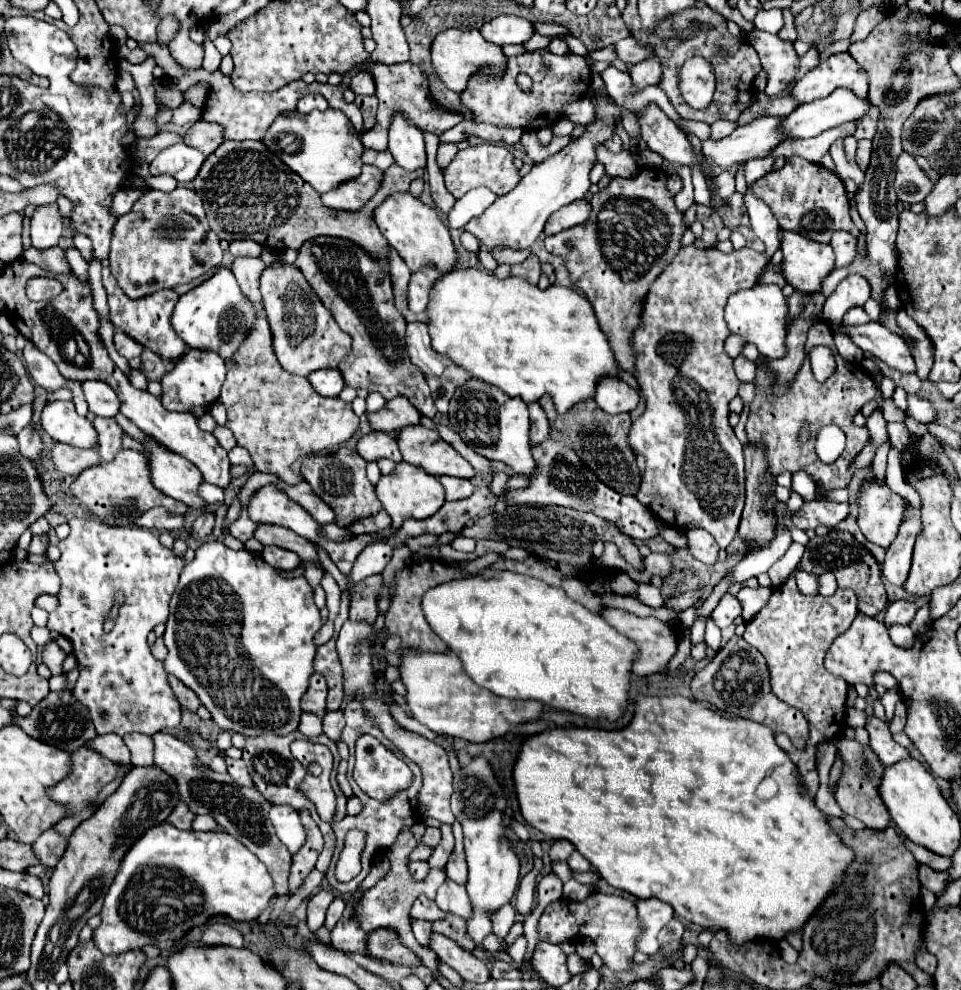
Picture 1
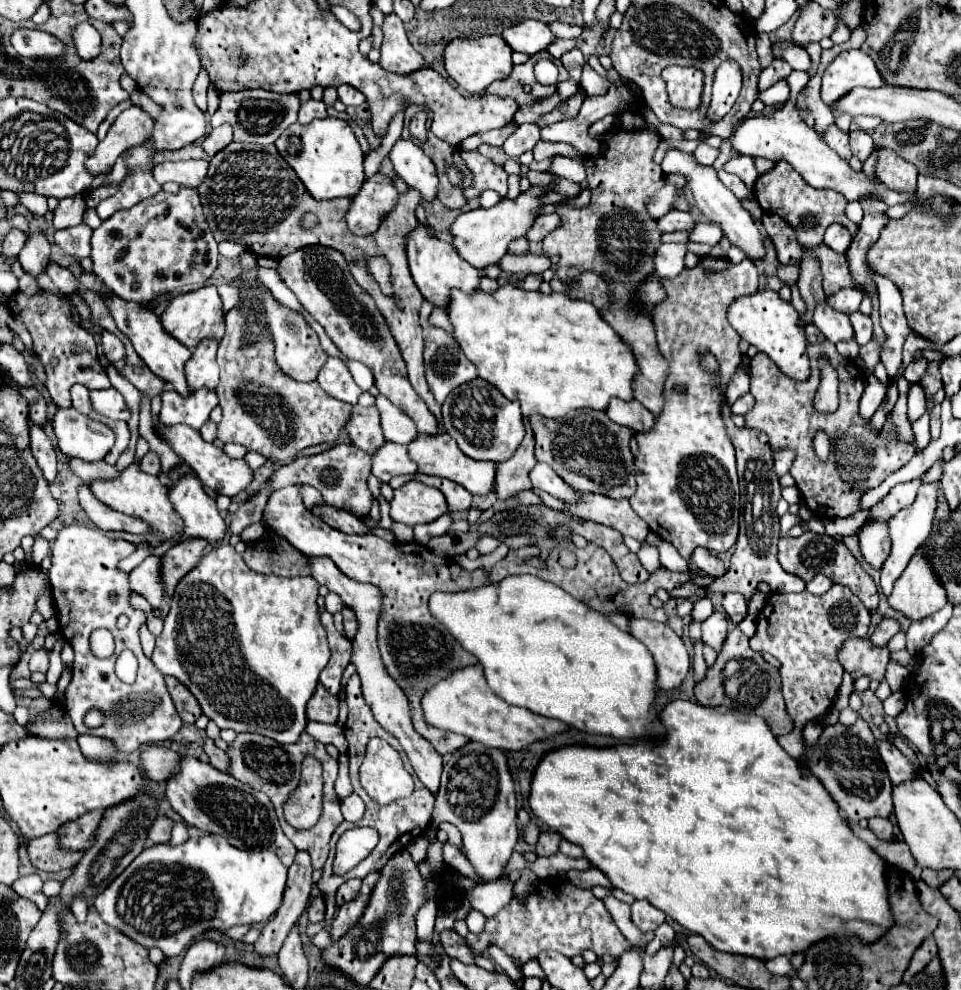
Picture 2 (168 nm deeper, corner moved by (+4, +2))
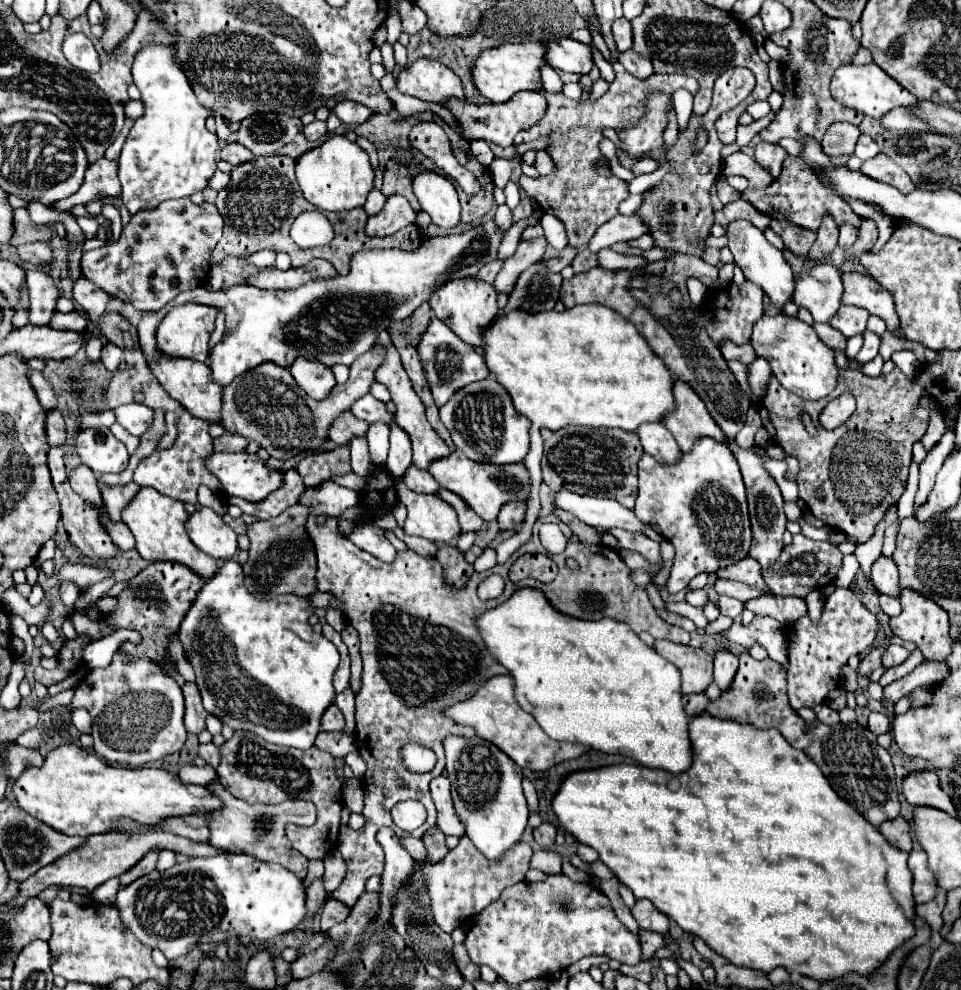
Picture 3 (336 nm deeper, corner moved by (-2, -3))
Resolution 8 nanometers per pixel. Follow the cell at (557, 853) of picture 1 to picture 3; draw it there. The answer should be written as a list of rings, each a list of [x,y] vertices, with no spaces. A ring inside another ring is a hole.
[[[541,823],[537,829],[533,829],[533,837],[543,849],[555,847],[555,833],[557,833],[557,829],[551,823]]]

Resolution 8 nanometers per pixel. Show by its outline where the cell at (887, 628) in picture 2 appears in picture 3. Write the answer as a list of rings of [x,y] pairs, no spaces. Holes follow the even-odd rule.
[[[889,639],[883,641],[883,647],[881,647],[881,649],[875,649],[875,647],[873,647],[873,649],[863,657],[863,661],[861,661],[857,673],[863,675],[863,677],[869,677],[873,669],[881,667],[881,655],[883,655],[883,651],[885,651],[887,647],[889,647]]]

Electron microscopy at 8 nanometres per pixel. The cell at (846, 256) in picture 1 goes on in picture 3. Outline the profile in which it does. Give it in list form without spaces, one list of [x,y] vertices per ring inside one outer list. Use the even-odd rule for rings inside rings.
[[[849,223],[841,225],[841,235],[839,235],[839,247],[843,247],[843,249],[851,247],[851,245],[855,243],[857,235],[859,235],[859,229],[857,229],[855,225],[849,225]]]

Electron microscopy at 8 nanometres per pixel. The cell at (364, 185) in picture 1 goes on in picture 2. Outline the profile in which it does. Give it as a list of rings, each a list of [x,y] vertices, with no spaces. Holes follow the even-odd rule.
[[[377,172],[371,178],[365,178],[357,196],[351,198],[347,210],[347,224],[353,234],[367,236],[379,228],[381,216],[395,206],[397,190],[391,184],[391,178]]]

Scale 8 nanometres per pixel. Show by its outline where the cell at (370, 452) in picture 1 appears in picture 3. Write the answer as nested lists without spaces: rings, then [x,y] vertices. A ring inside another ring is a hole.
[[[409,467],[403,481],[407,483],[407,487],[415,493],[427,493],[427,495],[437,495],[441,491],[439,483],[433,479],[433,475],[429,471],[421,471],[417,467]]]

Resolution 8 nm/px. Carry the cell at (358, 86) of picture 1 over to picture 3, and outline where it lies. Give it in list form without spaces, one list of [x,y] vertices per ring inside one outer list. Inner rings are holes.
[[[341,101],[341,103],[337,103],[331,111],[333,111],[333,113],[341,119],[341,123],[345,123],[345,125],[361,125],[363,121],[367,121],[367,119],[373,115],[367,107],[361,107],[359,103],[353,103],[353,101]]]

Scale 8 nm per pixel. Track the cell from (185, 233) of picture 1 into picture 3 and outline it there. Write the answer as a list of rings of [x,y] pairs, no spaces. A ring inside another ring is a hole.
[[[189,199],[161,203],[157,211],[141,211],[123,227],[119,241],[85,251],[81,257],[83,277],[111,297],[131,303],[137,311],[163,309],[181,291],[203,285],[209,273],[209,255],[219,243],[223,219],[215,205],[193,205]]]

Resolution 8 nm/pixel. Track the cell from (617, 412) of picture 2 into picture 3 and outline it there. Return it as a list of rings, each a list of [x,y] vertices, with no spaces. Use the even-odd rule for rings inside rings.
[[[645,423],[639,427],[637,435],[643,443],[645,453],[655,457],[661,465],[673,465],[683,455],[677,441],[673,439],[673,435],[661,423],[651,423],[651,425]]]

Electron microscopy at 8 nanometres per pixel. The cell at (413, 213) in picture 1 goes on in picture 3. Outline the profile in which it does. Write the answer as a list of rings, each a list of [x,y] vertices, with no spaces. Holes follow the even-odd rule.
[[[457,279],[453,283],[445,283],[445,287],[439,287],[439,291],[431,295],[429,305],[437,319],[441,319],[447,327],[451,327],[451,331],[455,331],[459,339],[473,347],[485,347],[481,335],[501,313],[497,307],[495,287],[487,283],[473,283],[473,279]]]

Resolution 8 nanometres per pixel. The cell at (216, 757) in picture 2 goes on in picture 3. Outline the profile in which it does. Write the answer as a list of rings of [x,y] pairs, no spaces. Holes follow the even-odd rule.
[[[207,743],[207,745],[199,745],[199,757],[209,763],[211,767],[217,767],[219,765],[219,749],[213,745],[213,743]]]

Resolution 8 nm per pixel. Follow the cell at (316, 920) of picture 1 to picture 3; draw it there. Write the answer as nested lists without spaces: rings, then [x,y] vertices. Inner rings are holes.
[[[327,899],[323,913],[321,913],[321,931],[331,929],[335,923],[341,923],[343,919],[347,919],[349,915],[349,907],[337,899]]]

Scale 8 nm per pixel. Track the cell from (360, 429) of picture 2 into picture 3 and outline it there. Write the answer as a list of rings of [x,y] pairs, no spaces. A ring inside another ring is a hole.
[[[351,411],[341,413],[329,427],[329,439],[335,445],[349,445],[351,437],[355,435],[365,435],[369,429],[367,423],[361,423],[361,419],[353,417]]]

